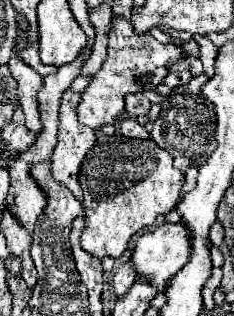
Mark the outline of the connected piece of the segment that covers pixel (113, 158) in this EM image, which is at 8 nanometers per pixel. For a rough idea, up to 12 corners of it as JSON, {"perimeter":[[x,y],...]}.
{"perimeter":[[96,134],[80,246],[120,258],[184,174],[152,140]]}

